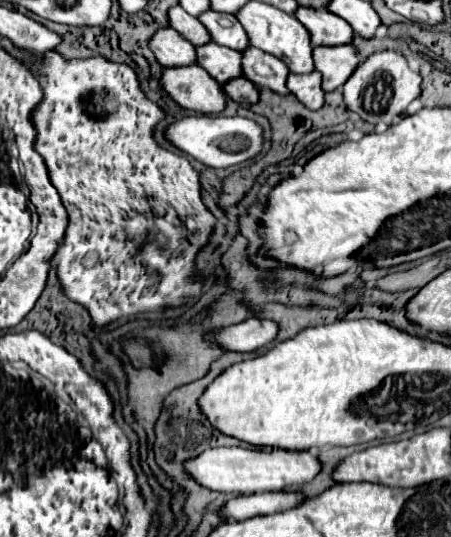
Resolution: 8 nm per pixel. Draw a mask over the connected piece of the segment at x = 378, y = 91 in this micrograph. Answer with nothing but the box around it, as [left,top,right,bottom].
[344,52,420,126]

